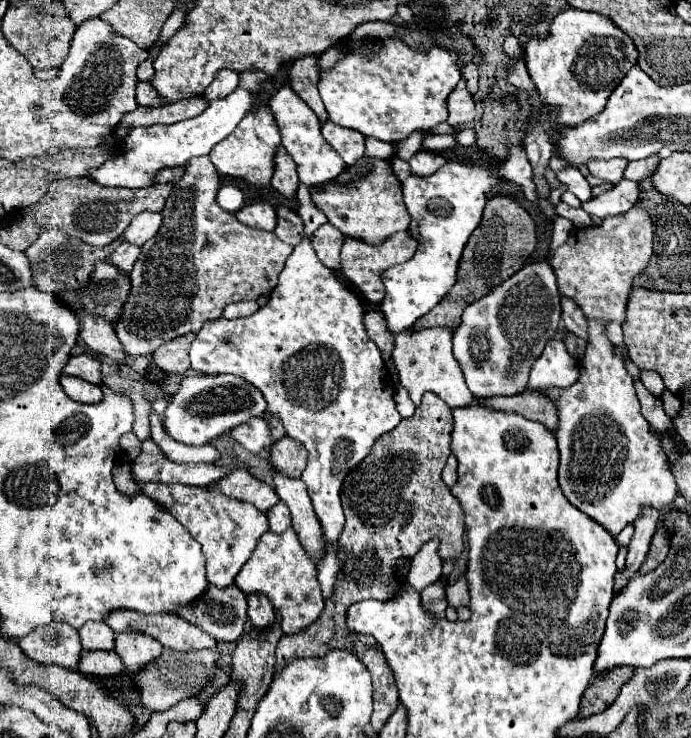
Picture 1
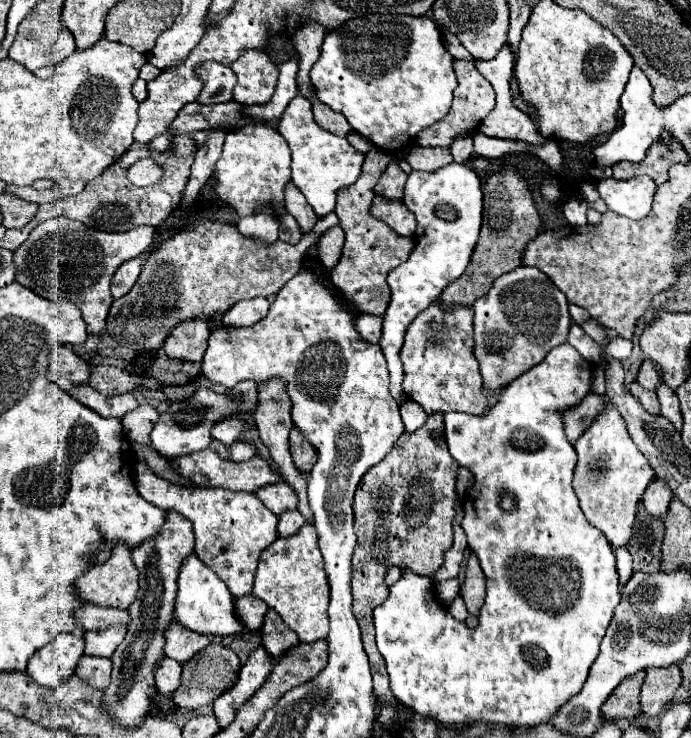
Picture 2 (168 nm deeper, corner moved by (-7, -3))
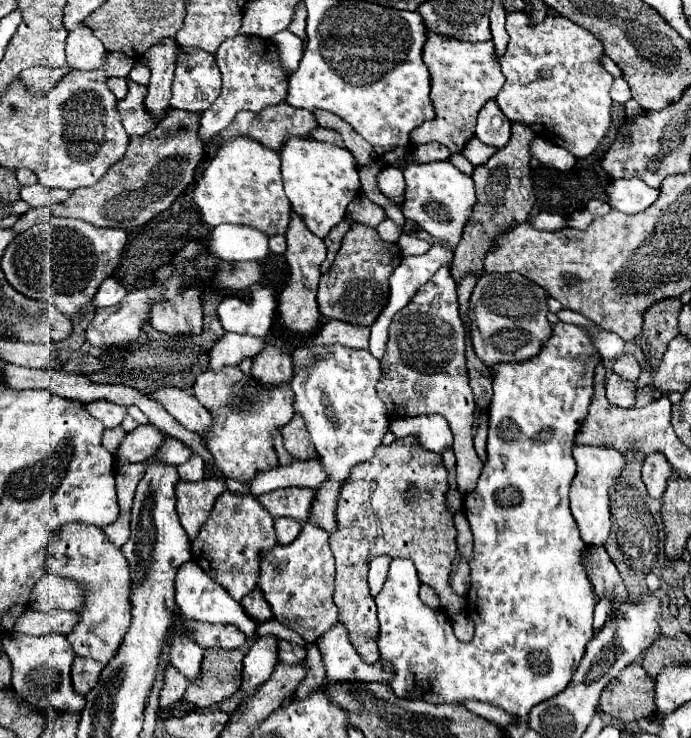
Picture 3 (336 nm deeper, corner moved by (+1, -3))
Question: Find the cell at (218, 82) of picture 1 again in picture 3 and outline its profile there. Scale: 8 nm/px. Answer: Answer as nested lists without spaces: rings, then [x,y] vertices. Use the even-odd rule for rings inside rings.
[[[180,48],[176,58],[176,72],[172,82],[170,106],[190,112],[204,112],[220,96],[220,70],[216,68],[214,54],[200,48]]]

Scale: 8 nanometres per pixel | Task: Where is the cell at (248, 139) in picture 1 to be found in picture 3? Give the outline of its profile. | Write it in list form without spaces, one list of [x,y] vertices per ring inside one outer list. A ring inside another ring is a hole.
[[[246,136],[224,142],[194,188],[194,204],[202,222],[210,228],[218,224],[244,224],[266,236],[286,234],[290,204],[282,188],[280,154]]]

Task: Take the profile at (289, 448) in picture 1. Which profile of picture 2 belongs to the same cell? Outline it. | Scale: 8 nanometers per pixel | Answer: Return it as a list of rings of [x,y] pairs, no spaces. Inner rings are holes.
[[[292,428],[290,432],[290,454],[296,468],[304,474],[308,474],[316,464],[316,450],[312,448],[312,444],[304,440],[304,436],[296,428]]]

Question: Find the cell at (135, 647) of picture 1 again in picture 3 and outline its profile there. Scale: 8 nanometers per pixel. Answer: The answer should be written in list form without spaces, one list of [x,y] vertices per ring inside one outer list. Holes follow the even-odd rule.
[[[170,666],[166,676],[164,676],[164,688],[160,692],[160,706],[168,708],[174,702],[182,700],[188,686],[190,686],[190,682],[186,680],[186,676],[182,676],[180,672],[176,672],[176,668]]]

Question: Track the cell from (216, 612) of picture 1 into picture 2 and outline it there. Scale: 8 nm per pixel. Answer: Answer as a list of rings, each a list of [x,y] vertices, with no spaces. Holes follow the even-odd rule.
[[[240,596],[234,598],[234,608],[236,608],[236,616],[240,618],[240,622],[248,632],[262,628],[262,620],[268,610],[268,604],[264,604],[264,600],[258,600],[254,596]]]

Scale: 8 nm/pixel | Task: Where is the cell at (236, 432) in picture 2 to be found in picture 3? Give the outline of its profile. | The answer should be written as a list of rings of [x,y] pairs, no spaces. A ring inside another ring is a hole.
[[[158,388],[146,396],[162,404],[170,416],[174,416],[184,428],[192,432],[200,434],[212,424],[210,412],[202,408],[198,400],[194,400],[194,396],[186,394],[186,390],[182,388]]]

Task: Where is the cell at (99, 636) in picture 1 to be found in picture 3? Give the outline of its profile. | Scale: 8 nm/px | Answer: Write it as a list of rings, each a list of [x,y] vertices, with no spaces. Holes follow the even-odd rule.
[[[64,524],[56,530],[48,544],[46,572],[56,574],[60,578],[70,578],[78,586],[84,588],[84,606],[78,610],[78,624],[74,632],[66,638],[72,644],[78,656],[88,656],[106,666],[112,656],[116,656],[124,634],[128,632],[128,624],[132,622],[130,614],[130,570],[126,556],[120,548],[116,548],[102,528],[92,524]]]

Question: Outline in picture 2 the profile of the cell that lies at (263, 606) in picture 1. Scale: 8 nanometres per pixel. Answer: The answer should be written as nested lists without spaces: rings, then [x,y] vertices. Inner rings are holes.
[[[268,610],[266,618],[264,618],[260,634],[262,634],[262,646],[274,658],[278,658],[280,652],[284,652],[300,642],[298,636],[286,624],[282,624],[280,616],[276,616],[276,612],[272,612],[272,610]]]

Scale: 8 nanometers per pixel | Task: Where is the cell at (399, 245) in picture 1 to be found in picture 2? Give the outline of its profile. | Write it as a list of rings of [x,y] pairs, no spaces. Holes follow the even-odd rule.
[[[374,148],[366,154],[366,160],[362,164],[362,172],[358,180],[346,188],[340,188],[336,194],[336,216],[340,220],[340,228],[346,234],[346,244],[342,250],[340,262],[330,272],[330,282],[350,300],[354,306],[364,314],[376,314],[382,316],[390,304],[390,288],[386,284],[386,276],[390,270],[400,266],[408,260],[408,256],[414,250],[412,238],[398,236],[392,228],[388,228],[384,222],[370,216],[370,204],[374,198],[374,186],[386,166],[392,160],[392,152]]]

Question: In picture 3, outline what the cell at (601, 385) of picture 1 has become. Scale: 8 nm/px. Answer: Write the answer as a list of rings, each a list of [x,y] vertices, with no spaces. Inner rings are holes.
[[[576,446],[574,460],[578,464],[578,474],[570,486],[570,510],[580,530],[580,538],[586,544],[604,544],[610,534],[610,486],[614,484],[614,476],[610,472],[622,472],[626,456],[614,448],[598,448],[598,446]]]

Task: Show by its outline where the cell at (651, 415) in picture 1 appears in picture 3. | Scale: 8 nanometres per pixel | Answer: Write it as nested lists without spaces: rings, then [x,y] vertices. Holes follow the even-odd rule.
[[[610,374],[606,380],[606,398],[614,406],[630,408],[636,400],[636,386],[634,382],[620,378],[618,374]]]

